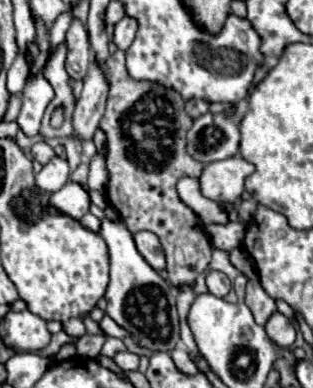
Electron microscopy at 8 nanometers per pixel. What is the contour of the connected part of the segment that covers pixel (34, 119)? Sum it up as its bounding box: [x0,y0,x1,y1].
[17,70,55,136]

